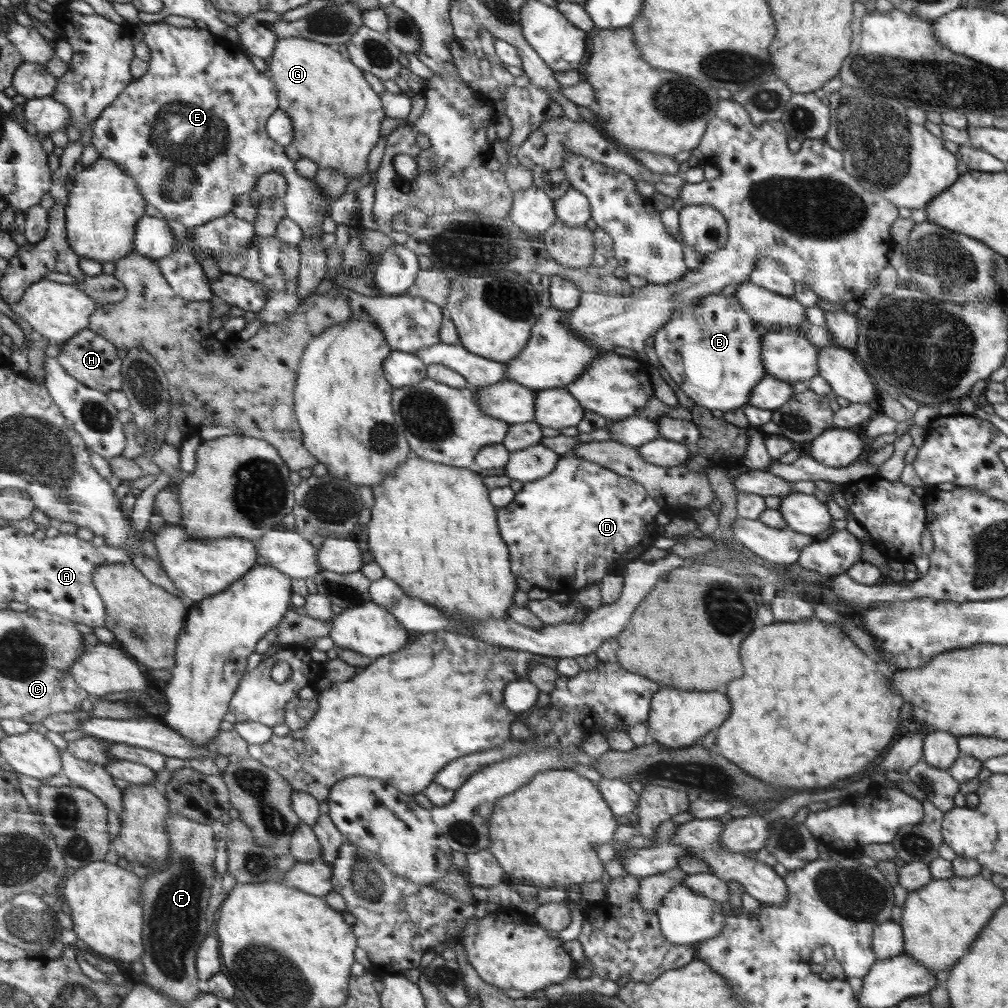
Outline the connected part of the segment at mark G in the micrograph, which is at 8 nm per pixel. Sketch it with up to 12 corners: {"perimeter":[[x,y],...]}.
{"perimeter":[[321,41],[267,62],[293,144],[319,168],[367,170],[384,108]]}

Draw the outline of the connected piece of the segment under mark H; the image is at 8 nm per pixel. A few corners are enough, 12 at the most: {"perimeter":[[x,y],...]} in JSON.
{"perimeter":[[89,328],[58,359],[90,388],[124,387],[122,352]]}

